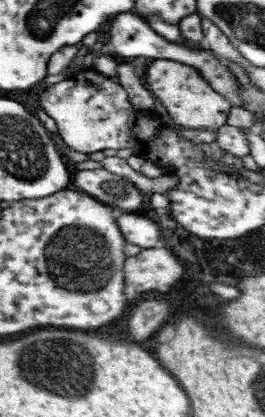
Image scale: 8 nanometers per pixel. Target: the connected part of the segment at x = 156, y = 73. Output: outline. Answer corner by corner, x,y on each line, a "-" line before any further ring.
154,60
146,68
144,86
156,96
164,106
173,124
190,130
216,130
226,122
231,104
217,92
214,92
198,71
174,60

